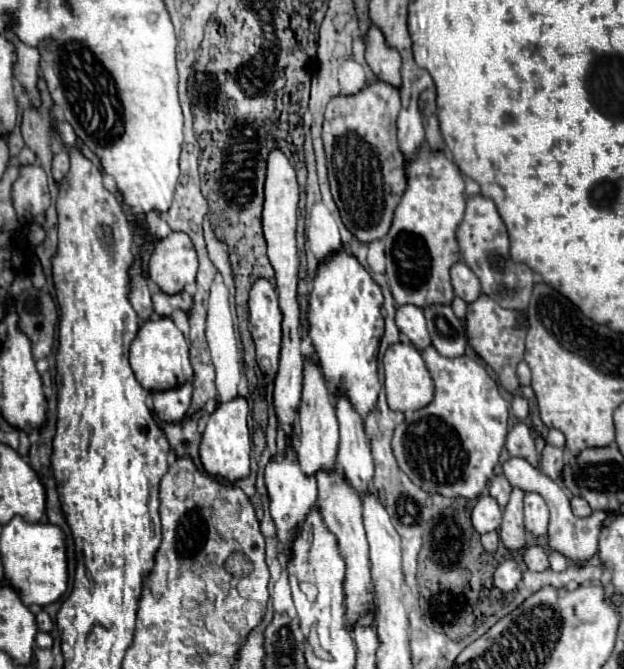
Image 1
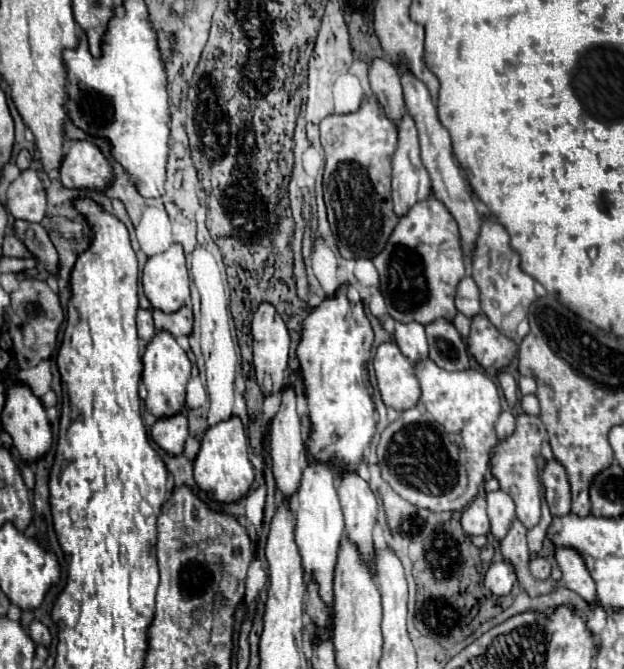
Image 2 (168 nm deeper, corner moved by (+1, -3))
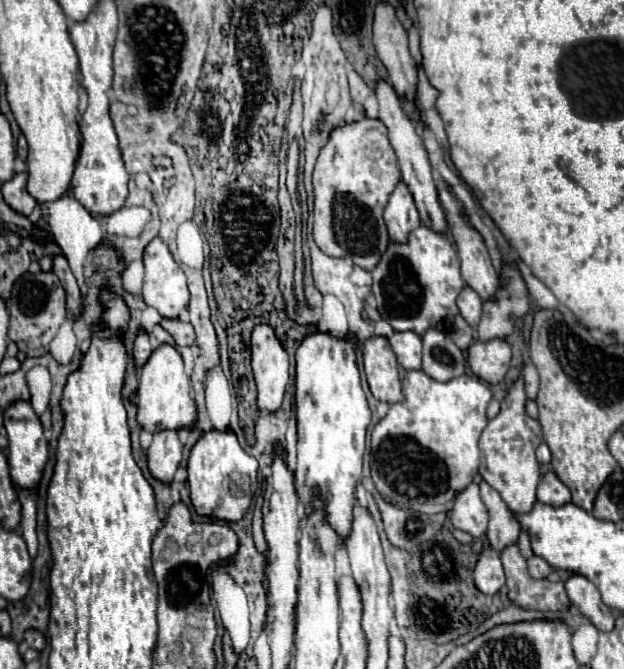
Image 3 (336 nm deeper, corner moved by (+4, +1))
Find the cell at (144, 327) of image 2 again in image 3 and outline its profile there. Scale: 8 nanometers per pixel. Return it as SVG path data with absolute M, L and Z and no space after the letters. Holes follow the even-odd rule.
M140 329L140 333L138 333L138 337L136 337L136 341L134 341L134 351L132 351L132 355L134 355L134 365L136 365L136 369L140 369L146 361L148 361L148 357L150 357L150 353L152 353L152 345L150 345L150 337Z

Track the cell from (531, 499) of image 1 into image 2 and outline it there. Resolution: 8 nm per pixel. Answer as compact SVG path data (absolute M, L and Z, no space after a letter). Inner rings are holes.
M519 415L515 433L509 439L497 443L497 447L493 449L493 459L491 459L493 475L499 479L501 489L513 497L515 507L517 507L517 519L527 529L533 529L539 523L539 519L541 519L539 475L537 475L537 461L535 461L535 457L539 455L541 441L545 437L547 437L547 429L545 429L545 425L543 425L543 421L539 417Z

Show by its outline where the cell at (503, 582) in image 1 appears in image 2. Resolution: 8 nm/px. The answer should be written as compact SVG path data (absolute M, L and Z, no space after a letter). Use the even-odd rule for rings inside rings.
M509 561L493 563L485 573L485 587L489 587L489 591L495 595L509 595L515 581L517 581L517 575Z

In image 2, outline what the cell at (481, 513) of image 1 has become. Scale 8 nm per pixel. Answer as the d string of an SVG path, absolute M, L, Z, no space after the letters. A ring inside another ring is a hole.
M479 495L469 507L465 507L463 517L461 517L461 525L467 535L487 535L491 531L489 519L487 519L485 495Z

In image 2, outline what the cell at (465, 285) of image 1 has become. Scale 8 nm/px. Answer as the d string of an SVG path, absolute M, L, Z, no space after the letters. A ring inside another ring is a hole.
M463 277L457 285L455 293L455 307L467 317L473 317L481 311L479 307L479 289L471 277Z

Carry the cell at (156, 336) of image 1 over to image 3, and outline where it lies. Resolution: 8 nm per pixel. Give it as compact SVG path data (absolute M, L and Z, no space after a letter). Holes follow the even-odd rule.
M160 345L150 355L146 367L140 369L138 379L138 425L144 431L158 433L164 429L180 431L180 429L194 429L198 421L198 409L190 389L190 377L184 373L184 363L176 347Z

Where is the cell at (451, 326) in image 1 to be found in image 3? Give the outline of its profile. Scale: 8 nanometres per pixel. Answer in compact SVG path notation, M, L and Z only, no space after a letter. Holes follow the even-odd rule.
M430 329L422 337L422 343L422 371L432 379L450 381L466 371L466 359L450 335Z

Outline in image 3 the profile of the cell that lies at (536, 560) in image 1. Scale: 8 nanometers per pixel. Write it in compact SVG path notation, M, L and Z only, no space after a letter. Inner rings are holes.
M530 557L528 559L528 571L534 579L544 579L550 575L552 567L542 559L542 557Z

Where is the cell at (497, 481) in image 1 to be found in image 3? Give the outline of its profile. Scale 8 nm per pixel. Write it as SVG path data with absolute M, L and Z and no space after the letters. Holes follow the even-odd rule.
M486 481L480 483L480 497L490 513L490 525L488 525L488 541L492 549L498 553L504 551L508 545L514 545L520 535L520 525L514 519L512 511L506 507L498 491L494 491Z

